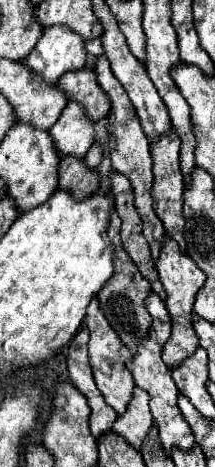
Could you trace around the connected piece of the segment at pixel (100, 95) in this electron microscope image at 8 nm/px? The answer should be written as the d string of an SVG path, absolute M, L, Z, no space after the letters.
M83 67L79 71L69 71L57 81L57 87L63 89L69 99L77 99L93 121L107 117L111 111L111 99L101 91L93 69Z

